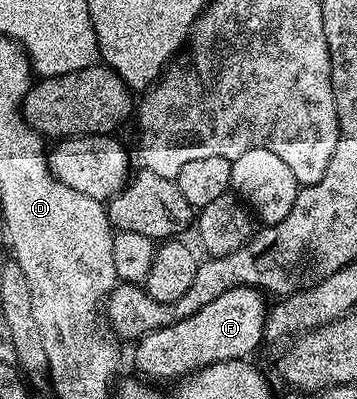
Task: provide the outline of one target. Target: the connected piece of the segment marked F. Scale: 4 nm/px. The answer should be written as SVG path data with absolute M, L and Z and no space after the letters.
M258 288L226 290L226 294L214 298L214 302L202 306L198 314L190 314L190 318L182 318L182 322L174 326L166 326L140 337L134 344L136 368L141 372L139 375L149 376L144 377L149 381L176 382L211 364L251 357L251 352L264 340L264 323L269 309L264 300L265 293Z

